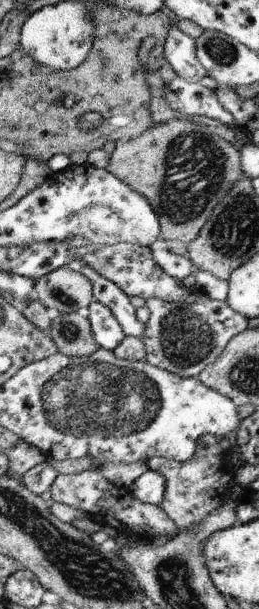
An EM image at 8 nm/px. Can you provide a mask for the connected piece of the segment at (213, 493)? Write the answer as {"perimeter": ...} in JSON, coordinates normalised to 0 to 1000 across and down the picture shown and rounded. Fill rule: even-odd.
{"perimeter":[[[792,713],[764,721],[757,747],[730,759],[691,759],[618,749],[595,749],[564,759],[579,772],[618,775],[641,785],[622,834],[683,860],[687,875],[737,870],[842,831],[888,821],[911,795],[915,765],[896,759],[888,747],[853,736],[842,718],[819,713]]]}

